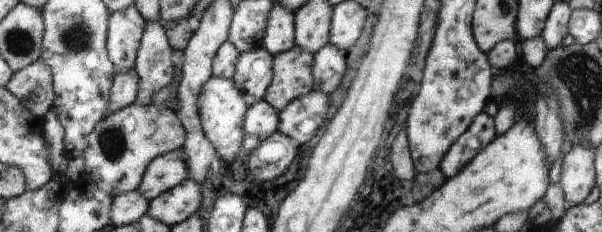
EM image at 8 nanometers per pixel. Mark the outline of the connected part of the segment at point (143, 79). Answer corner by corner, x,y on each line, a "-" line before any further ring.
162,21
146,23
133,67
138,76
138,105
152,104
161,89
173,84
172,50

